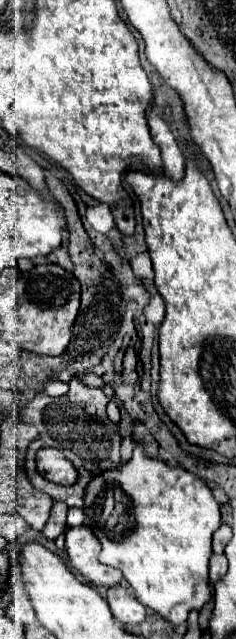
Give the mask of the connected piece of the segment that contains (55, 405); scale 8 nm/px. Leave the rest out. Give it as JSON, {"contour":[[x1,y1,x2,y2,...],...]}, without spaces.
{"contour":[[73,378,69,382,69,392,65,396,59,398,49,398,45,394,37,394,31,402,27,402,21,408,21,420,29,426,35,426,39,430,39,438,35,438,29,444,27,450,27,470,35,470,35,454,41,448,57,448,61,450,79,470,79,480,73,486,61,486,55,482,45,480,39,472,29,472,31,484,49,494,53,500,63,500,65,504,79,508,83,506,83,488,85,482,89,482,89,478,93,474,99,474,101,470,113,468,121,464,121,456,119,456,119,426,113,424,107,414,105,414,105,406,109,404,111,398,107,398,103,394,103,390,99,388,85,388,79,384,79,378]]}

